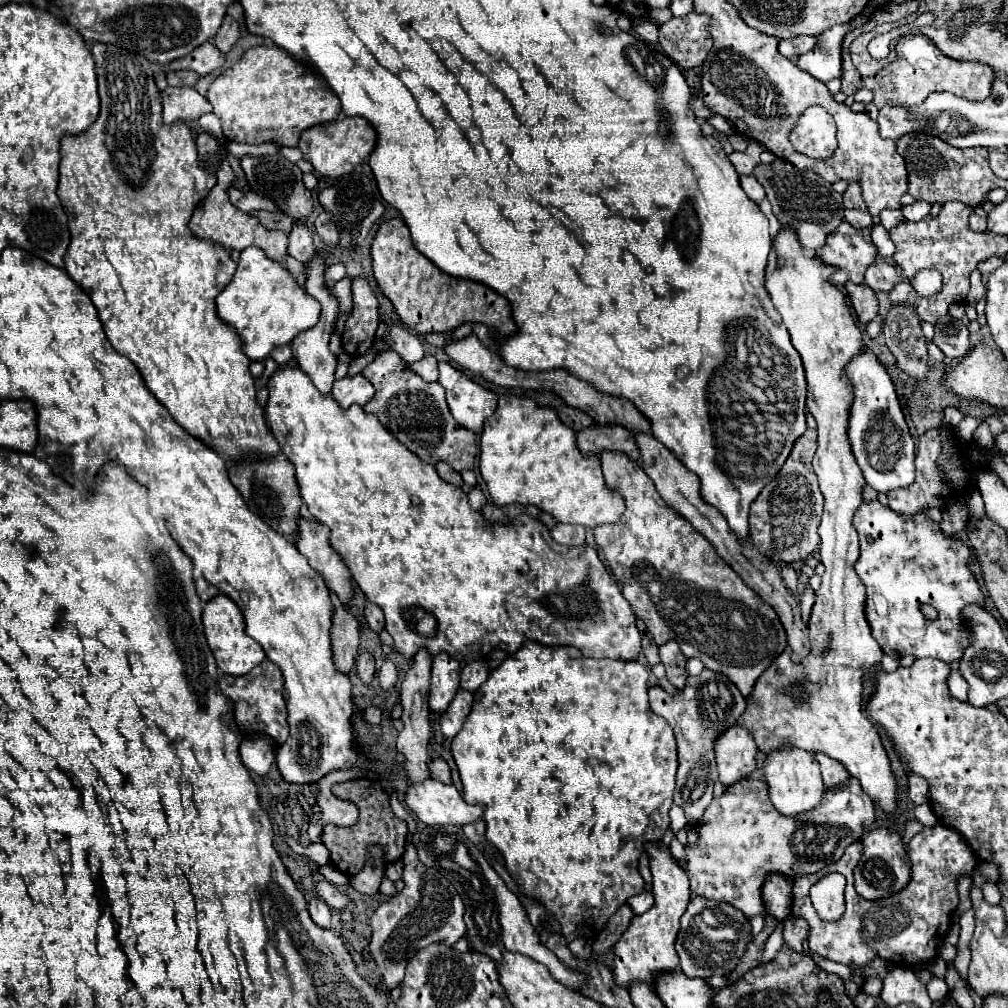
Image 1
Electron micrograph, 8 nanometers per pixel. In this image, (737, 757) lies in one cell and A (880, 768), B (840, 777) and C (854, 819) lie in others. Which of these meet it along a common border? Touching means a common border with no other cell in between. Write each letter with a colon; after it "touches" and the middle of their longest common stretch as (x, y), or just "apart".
A: touches (749, 734)
B: apart
C: touches (739, 780)

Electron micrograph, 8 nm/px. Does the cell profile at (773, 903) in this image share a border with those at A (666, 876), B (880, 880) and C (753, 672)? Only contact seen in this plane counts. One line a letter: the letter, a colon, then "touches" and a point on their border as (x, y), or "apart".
A: apart
B: apart
C: apart

